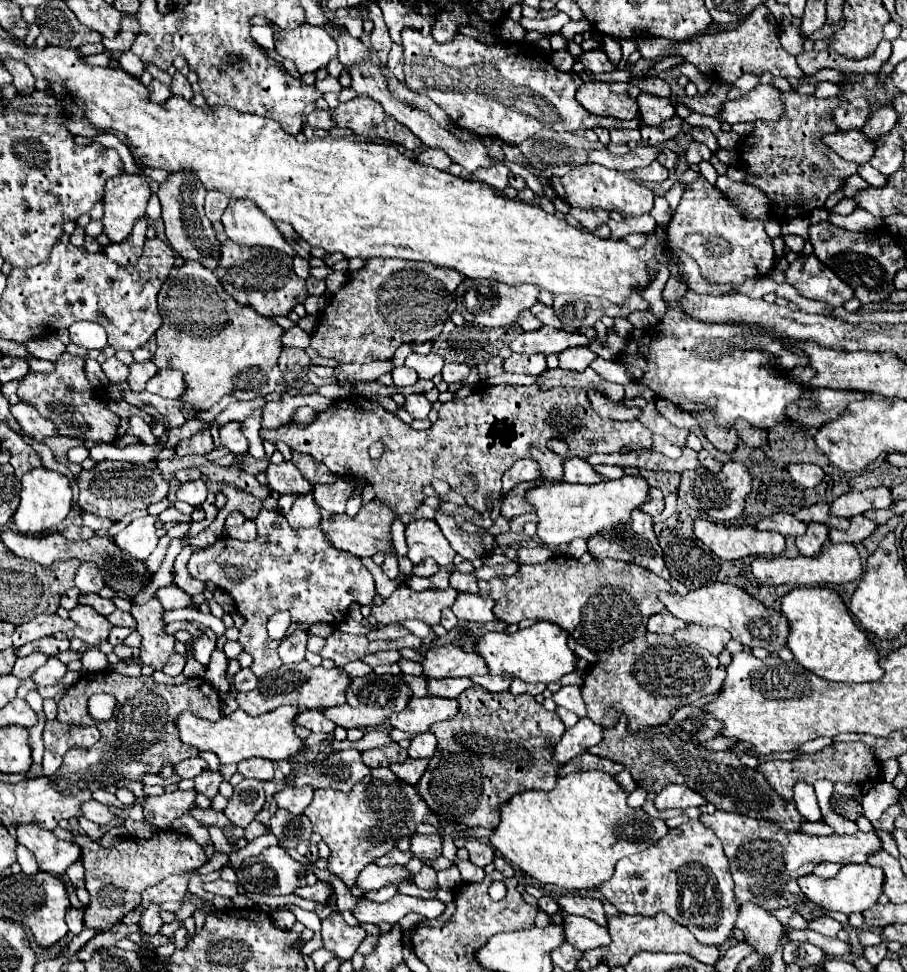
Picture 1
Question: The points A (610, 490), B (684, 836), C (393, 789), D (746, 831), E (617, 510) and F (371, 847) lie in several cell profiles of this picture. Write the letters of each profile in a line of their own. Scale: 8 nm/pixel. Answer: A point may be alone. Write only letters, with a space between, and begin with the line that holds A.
A E
B
C F
D

